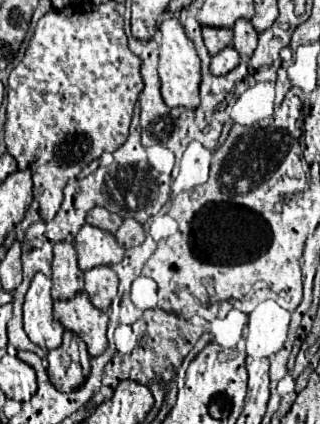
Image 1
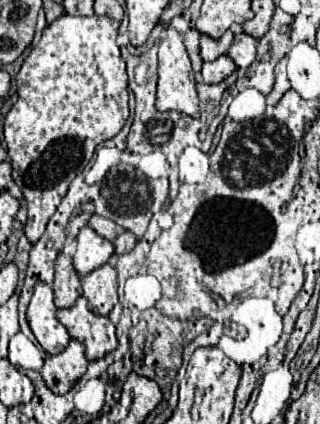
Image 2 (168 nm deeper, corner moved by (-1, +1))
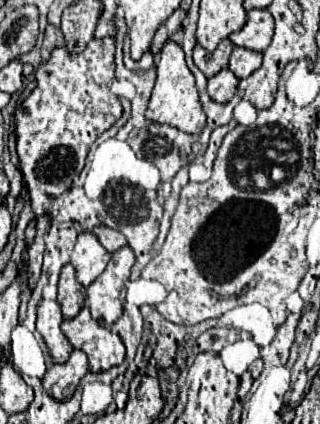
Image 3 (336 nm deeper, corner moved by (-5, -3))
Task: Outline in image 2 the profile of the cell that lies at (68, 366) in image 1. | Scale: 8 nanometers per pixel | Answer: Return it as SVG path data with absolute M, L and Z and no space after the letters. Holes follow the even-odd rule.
M70 340L64 352L48 356L42 368L42 380L54 394L66 394L76 380L86 372L86 356L84 344L78 340Z

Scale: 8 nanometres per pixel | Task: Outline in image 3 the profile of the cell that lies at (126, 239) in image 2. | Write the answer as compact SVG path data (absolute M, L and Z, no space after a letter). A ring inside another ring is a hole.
M124 246L112 254L106 270L88 286L90 312L100 326L112 326L122 316L120 290L130 276L132 264L134 252L130 246Z

